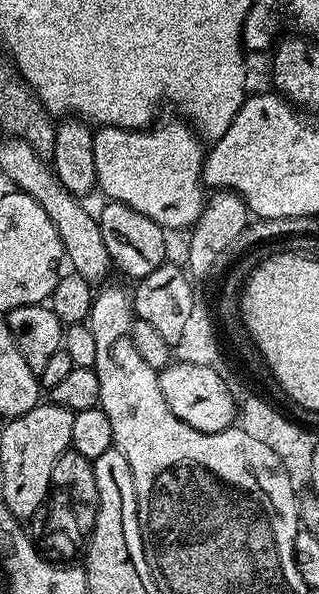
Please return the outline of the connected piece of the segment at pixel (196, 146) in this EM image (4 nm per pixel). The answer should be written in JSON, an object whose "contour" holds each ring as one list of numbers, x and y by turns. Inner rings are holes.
{"contour":[[184,121,181,122,165,122,162,126,154,125,140,130,102,126,93,136,95,172,100,193,105,193,106,199,135,208,135,212,143,212,143,216,151,216,151,220,155,220,169,232,181,230,184,226,185,229,192,228,207,205,207,190,203,185,207,150,196,129]]}

